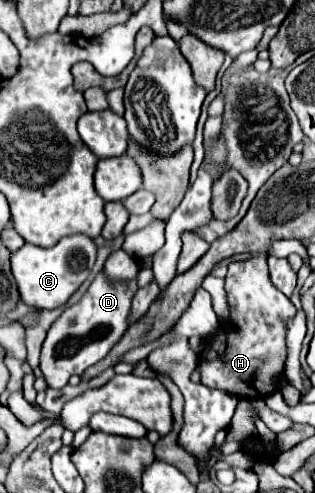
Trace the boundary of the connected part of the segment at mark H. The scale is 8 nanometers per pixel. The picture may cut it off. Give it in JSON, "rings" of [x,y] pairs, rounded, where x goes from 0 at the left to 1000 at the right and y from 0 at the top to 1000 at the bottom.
{"rings":[[[832,515],[724,535],[717,592],[749,661],[705,661],[641,714],[629,738],[641,779],[654,779],[660,787],[717,791],[743,803],[832,807],[870,795],[883,771],[876,763],[889,763],[889,751],[902,751],[902,653],[940,637],[940,625],[921,604],[908,604],[889,588],[876,588],[876,580],[863,580],[863,568],[851,564],[844,519]]]}

